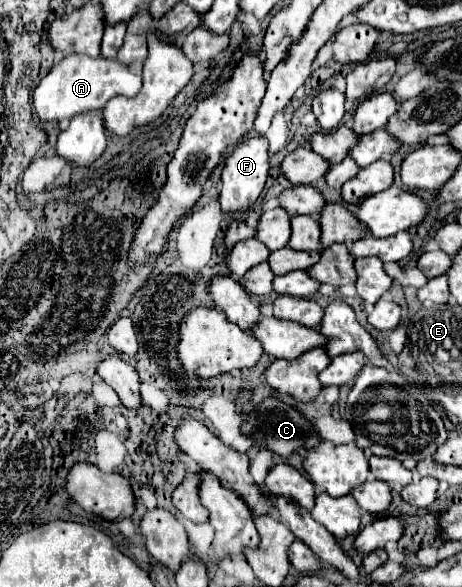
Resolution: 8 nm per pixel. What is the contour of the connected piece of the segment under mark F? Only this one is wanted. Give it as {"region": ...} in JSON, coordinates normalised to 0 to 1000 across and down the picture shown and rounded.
{"region":[[[552,232],[517,242],[491,266],[483,286],[483,320],[478,320],[478,354],[483,361],[535,358],[565,330],[582,290],[582,242],[574,232]]]}

